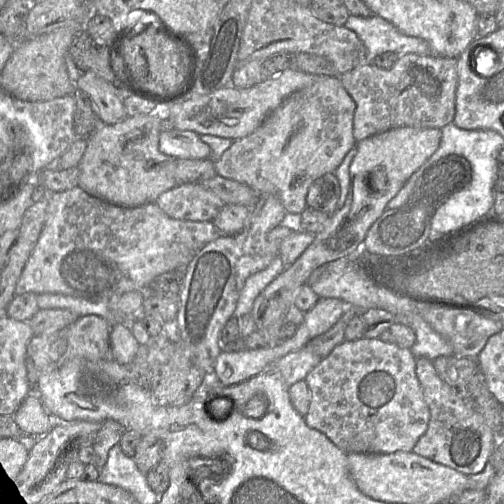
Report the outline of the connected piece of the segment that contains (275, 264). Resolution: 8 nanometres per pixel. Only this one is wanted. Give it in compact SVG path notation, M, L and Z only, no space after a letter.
M276 255L264 270L249 276L240 292L233 317L238 319L246 314L251 314L257 296L281 274L284 269L282 259L279 255Z

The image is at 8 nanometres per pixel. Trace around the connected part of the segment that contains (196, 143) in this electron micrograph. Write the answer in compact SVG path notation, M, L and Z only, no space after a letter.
M177 128L161 131L159 150L163 154L176 159L210 159L211 157L211 148L200 139L199 134L190 130L179 130Z

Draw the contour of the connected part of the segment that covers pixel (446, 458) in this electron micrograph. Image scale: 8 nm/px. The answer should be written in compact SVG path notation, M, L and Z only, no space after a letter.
M424 357L417 358L416 375L429 407L430 419L426 432L420 437L412 452L467 476L484 470L497 447L499 436L455 388L439 377L433 361Z

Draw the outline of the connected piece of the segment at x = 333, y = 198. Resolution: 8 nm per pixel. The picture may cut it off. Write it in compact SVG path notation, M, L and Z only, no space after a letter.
M326 173L317 178L309 187L307 208L326 214L333 214L337 209L340 196L340 184L334 173Z

